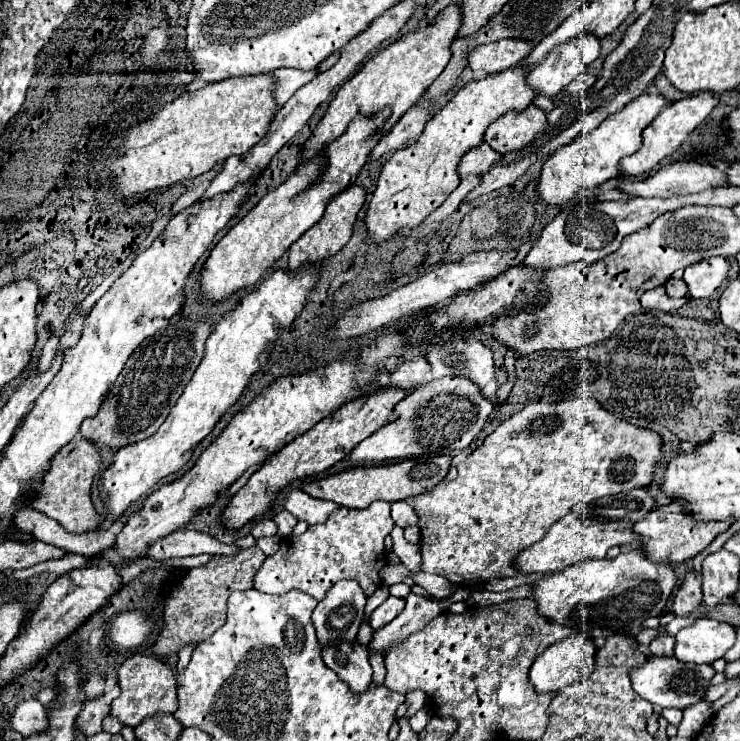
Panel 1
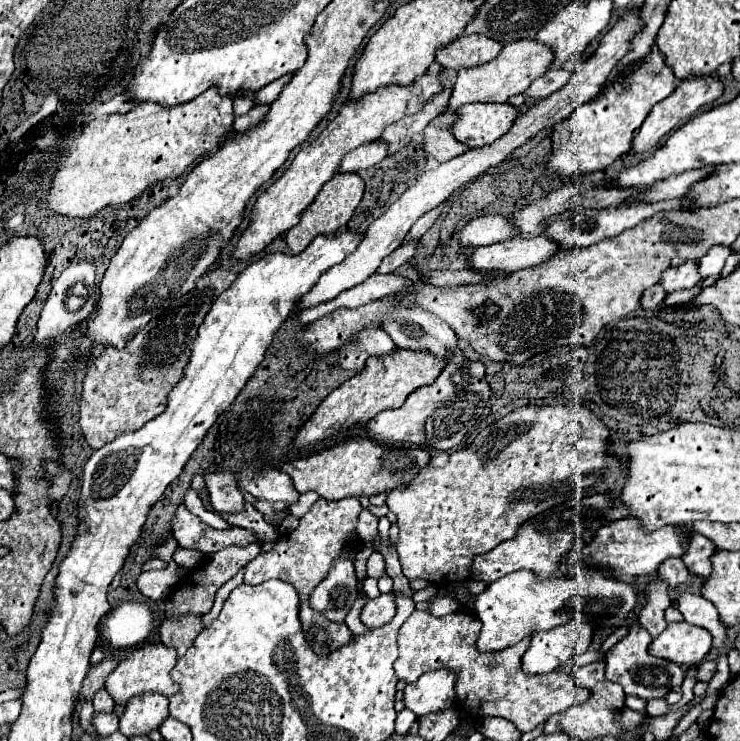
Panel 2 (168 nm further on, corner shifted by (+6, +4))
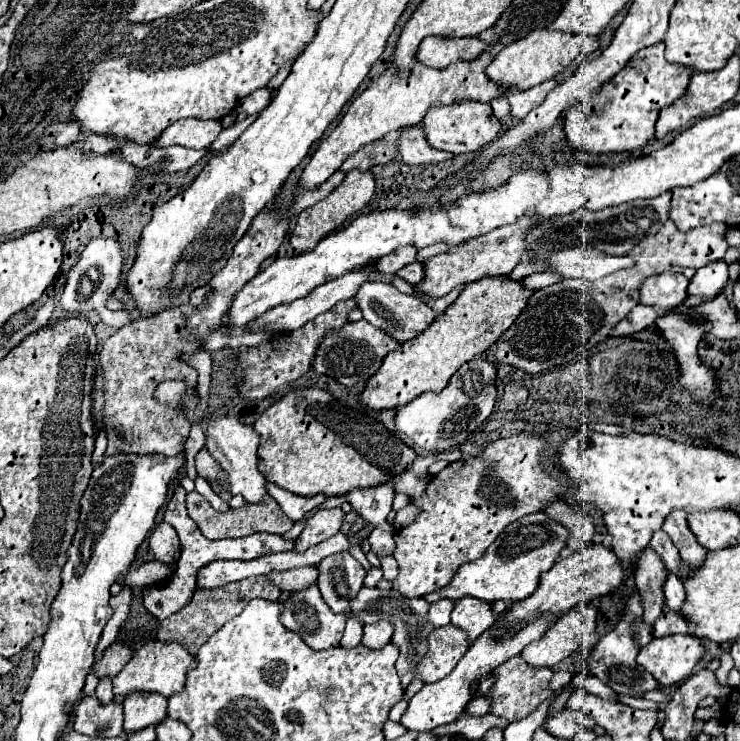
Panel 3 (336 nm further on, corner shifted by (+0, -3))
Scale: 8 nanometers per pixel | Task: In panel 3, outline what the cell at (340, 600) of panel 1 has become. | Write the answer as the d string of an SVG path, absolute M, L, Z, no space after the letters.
M340 551L328 555L318 563L316 583L328 607L334 613L348 615L350 599L354 599L354 595L364 585L364 577L366 577L364 567L348 551Z

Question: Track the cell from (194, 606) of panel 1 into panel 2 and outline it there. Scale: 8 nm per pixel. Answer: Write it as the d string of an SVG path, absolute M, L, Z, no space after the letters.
M252 542L248 546L230 546L230 548L222 548L220 552L214 552L212 556L204 556L198 566L190 568L188 574L184 574L176 588L172 590L172 594L166 600L166 618L180 618L186 614L192 616L204 616L206 612L210 612L212 604L214 604L214 596L216 590L226 584L232 576L236 576L250 560L254 560L260 554L260 542Z

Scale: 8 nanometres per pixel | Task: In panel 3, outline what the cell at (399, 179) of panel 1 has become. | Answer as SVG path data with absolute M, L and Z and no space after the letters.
M538 29L538 31L530 31L530 35L510 43L508 47L504 47L494 61L488 65L488 77L492 81L504 83L508 87L512 87L510 91L516 89L530 89L546 79L554 79L558 73L562 73L580 53L590 55L598 49L600 45L600 37L592 37L592 35L576 35L576 33L564 33L564 31L556 31L556 29Z

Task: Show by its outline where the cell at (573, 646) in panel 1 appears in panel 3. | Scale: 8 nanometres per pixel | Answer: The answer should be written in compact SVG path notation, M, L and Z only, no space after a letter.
M578 603L568 613L556 619L540 641L530 643L520 657L532 667L554 667L576 649L582 649L584 637L596 631L598 609L590 603Z

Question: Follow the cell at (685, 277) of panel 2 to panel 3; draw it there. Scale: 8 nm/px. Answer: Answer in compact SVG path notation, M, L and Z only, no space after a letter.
M660 273L648 277L640 285L640 303L654 307L658 313L666 313L684 303L688 297L688 279L682 273Z

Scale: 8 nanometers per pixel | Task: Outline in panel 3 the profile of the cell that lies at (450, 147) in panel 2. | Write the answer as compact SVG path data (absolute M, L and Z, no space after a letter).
M418 125L406 127L400 131L398 139L398 159L406 165L420 165L420 163L438 163L444 159L452 159L446 151L438 151L426 143L422 129Z

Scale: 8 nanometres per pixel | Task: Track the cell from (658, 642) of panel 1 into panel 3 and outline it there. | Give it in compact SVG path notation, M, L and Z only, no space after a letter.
M646 547L638 559L634 581L636 581L636 589L640 591L642 603L644 603L642 617L650 625L654 625L654 621L662 613L662 605L664 605L662 583L666 575L668 575L668 569L664 561L660 559L660 555L652 547Z

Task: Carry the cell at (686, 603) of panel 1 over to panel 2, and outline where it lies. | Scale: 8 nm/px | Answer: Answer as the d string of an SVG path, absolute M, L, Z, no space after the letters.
M672 558L672 560L666 560L664 564L660 564L658 576L660 576L670 588L680 588L682 584L688 582L690 572L688 572L686 564L684 564L680 558Z

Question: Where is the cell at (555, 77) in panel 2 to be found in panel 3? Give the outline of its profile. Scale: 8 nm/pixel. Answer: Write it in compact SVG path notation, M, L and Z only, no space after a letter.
M548 79L540 85L534 85L530 89L524 89L524 91L512 91L508 95L508 103L510 103L510 115L512 119L516 121L522 121L534 107L538 107L546 95L556 87L558 83L554 79Z

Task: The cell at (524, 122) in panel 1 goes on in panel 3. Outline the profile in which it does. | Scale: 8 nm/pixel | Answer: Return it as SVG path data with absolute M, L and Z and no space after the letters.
M464 99L464 101L452 103L452 105L432 105L422 119L422 131L424 131L424 137L430 143L430 147L460 155L460 153L476 151L482 145L490 143L498 135L500 123L492 115L492 109L488 103Z

